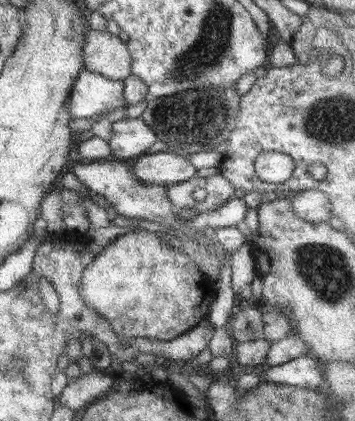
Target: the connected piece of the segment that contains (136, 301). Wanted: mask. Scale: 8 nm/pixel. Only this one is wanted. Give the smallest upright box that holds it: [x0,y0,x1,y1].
[79,228,216,343]

